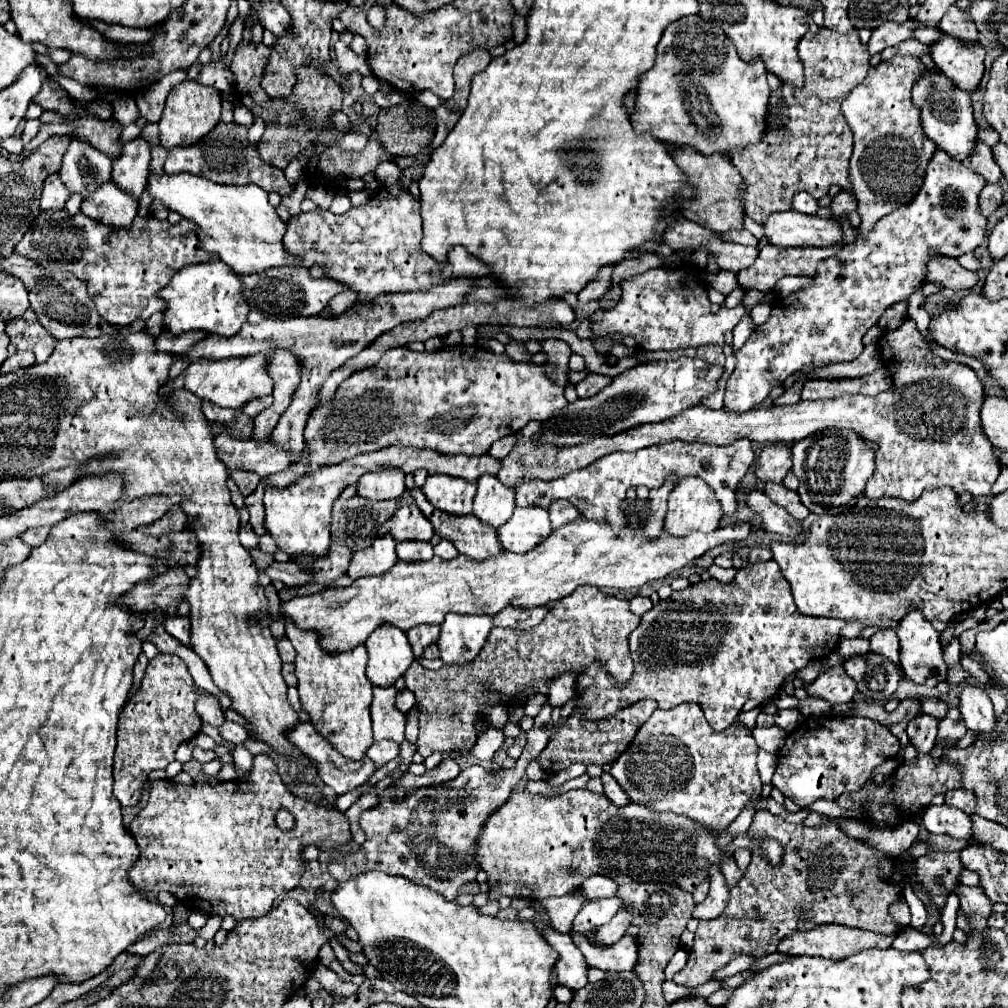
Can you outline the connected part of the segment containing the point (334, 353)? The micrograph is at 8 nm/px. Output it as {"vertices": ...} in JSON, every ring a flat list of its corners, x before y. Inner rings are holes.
{"vertices":[[447,280,447,284,437,284,435,288,429,288,427,292,397,292,395,296,379,296,371,308,347,308,343,314,327,314,327,316,311,316,311,318,291,318,291,320,265,320,261,324,249,324,245,322,243,328,235,336,209,336,207,340,199,342,195,348,191,348,187,354,195,362,199,358,219,360,219,358,235,358,235,356,249,356,263,352,267,348,287,348,295,352,295,356,303,362,303,380,297,388,291,406,287,412,279,418,279,424,275,426,271,440,289,448,293,454,293,462,297,462,305,440,303,440,303,428,309,418,309,412,315,406,315,396,323,384,323,380,339,368,345,360,357,356,365,346,369,346,377,336,383,332,389,332,401,322,407,320,419,320,429,316,437,308,449,308,465,302,465,296,477,286,475,280]]}

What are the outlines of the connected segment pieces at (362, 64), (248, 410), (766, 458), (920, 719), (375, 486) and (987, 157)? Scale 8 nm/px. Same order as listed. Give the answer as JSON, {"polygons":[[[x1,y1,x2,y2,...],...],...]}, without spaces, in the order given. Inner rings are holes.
{"polygons":[[[337,40,337,44,335,44,335,60,337,60,341,74,349,74,353,70,363,72,363,74,371,72,365,56,357,56,355,52,351,52,351,48,343,40]],[[265,396,263,400,251,400,251,404,245,404,243,408,241,408,241,412,243,414,247,414,249,418,255,418,261,410,265,410,267,408,267,404,271,404,273,402,273,396]],[[773,444,759,452,755,466,755,476,763,482,775,480,781,482,785,474,791,470,791,448,785,444]],[[919,714,915,716,909,724,907,724,907,734,909,740,915,744,917,750,921,752,931,752,931,748,935,746,935,738,937,738,937,728,939,720,935,716,927,716,927,714]],[[383,468,379,472,367,472,357,482,357,494,369,500,399,498,405,492,405,472,399,468]],[[977,140,973,154,967,156,965,164,967,164,969,168,973,168,977,174,985,176,987,182,999,182,999,180,1003,178,1001,168,997,166,997,162,995,162,995,158,993,158,991,148,989,148,987,144,983,144,981,140]]]}

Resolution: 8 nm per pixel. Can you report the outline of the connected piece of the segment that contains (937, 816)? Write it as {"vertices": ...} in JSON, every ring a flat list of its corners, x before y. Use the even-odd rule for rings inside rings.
{"vertices":[[949,804,931,806,923,814,923,826,931,834,949,834,953,838,971,838,971,820,959,808,951,808]]}

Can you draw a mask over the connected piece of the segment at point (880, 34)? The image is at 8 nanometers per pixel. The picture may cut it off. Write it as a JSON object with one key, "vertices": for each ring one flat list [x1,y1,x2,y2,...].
{"vertices":[[907,20,905,24,881,24,879,28,873,30,873,36,867,44,869,54,879,54,883,48,911,38,911,30,915,26,917,26,915,20]]}

